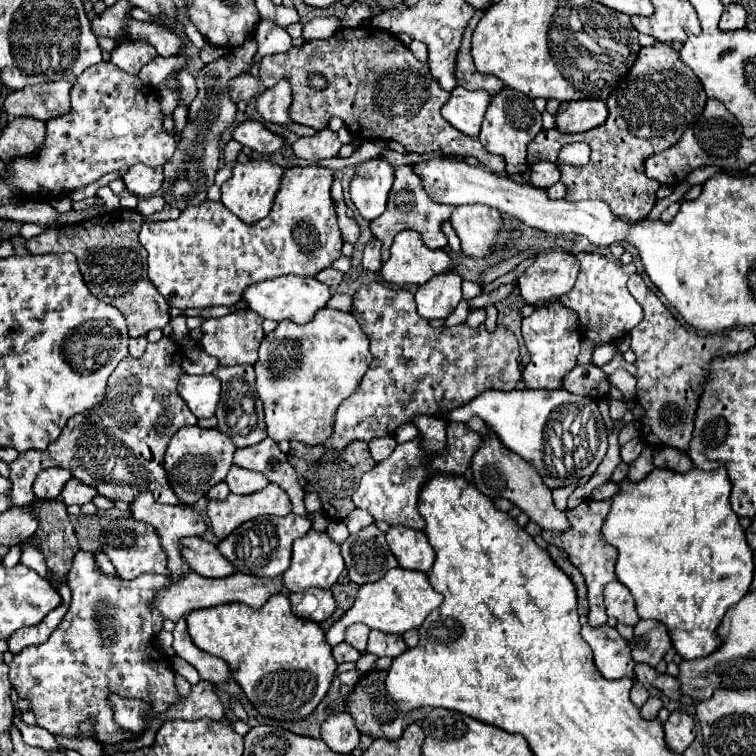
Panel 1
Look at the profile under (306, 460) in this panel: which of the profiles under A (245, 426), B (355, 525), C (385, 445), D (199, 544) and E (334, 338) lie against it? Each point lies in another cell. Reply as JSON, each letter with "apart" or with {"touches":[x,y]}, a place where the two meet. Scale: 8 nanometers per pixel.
{"A":"apart","B":{"touches":[348,514]},"C":{"touches":[370,454]},"D":"apart","E":{"touches":[305,444]}}

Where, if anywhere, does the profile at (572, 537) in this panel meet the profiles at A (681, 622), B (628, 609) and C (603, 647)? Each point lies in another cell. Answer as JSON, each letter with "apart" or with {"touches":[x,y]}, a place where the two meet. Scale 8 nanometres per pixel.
{"A":{"touches":[608,542]},"B":{"touches":[603,597]},"C":{"touches":[596,626]}}

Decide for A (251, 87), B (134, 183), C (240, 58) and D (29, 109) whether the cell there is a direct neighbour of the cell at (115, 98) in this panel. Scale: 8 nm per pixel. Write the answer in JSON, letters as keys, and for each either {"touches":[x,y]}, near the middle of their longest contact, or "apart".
{"A":"apart","B":{"touches":[143,164]},"C":{"touches":[171,156]},"D":{"touches":[69,104]}}

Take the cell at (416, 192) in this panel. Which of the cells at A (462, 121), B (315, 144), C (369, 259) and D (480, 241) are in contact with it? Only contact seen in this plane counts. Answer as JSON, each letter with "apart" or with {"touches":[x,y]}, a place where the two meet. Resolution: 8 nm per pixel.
{"A":"apart","B":"apart","C":{"touches":[381,247]},"D":{"touches":[452,213]}}

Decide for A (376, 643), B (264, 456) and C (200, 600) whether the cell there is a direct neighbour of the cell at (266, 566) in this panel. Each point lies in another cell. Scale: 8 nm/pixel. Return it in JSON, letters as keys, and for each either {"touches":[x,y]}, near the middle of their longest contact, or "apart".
{"A":"apart","B":{"touches":[301,515]},"C":{"touches":[257,576]}}

